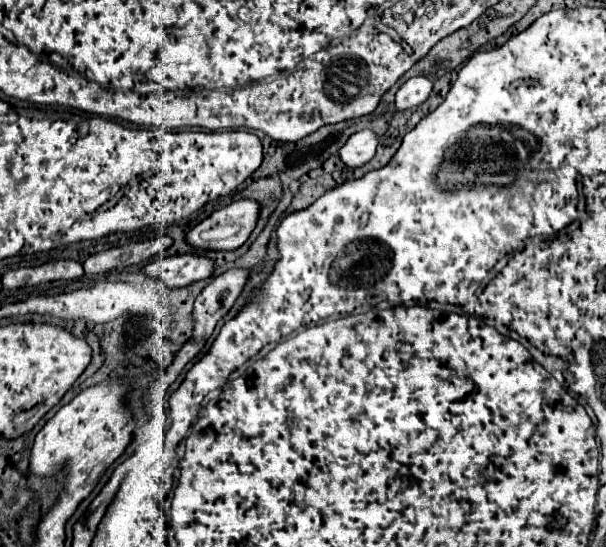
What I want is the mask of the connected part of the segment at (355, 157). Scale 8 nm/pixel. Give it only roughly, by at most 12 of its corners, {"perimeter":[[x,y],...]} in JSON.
{"perimeter":[[370,129],[354,133],[338,157],[346,167],[362,167],[378,147]]}

